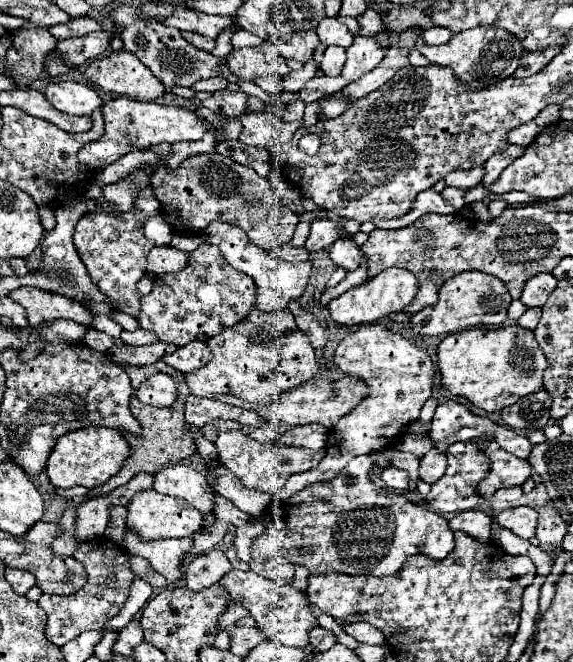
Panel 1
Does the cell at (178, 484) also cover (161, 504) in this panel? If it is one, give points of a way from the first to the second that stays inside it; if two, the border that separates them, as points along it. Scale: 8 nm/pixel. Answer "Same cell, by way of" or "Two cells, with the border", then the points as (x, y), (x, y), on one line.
Two cells, with the border (153, 488), (158, 493), (163, 493), (164, 495), (184, 498), (205, 516)

